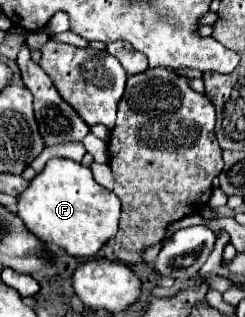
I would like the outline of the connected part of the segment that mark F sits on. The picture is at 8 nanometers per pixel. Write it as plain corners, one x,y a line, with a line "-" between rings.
71,159
47,161
45,169
29,181
29,187
17,199
17,215
23,219
25,227
33,235
37,235
43,243
55,243
73,257
93,257
103,247
103,243
117,233
119,211
121,211
121,203
119,203
117,195
113,191
101,187
93,179
93,173
89,167
85,167
77,161
71,161

